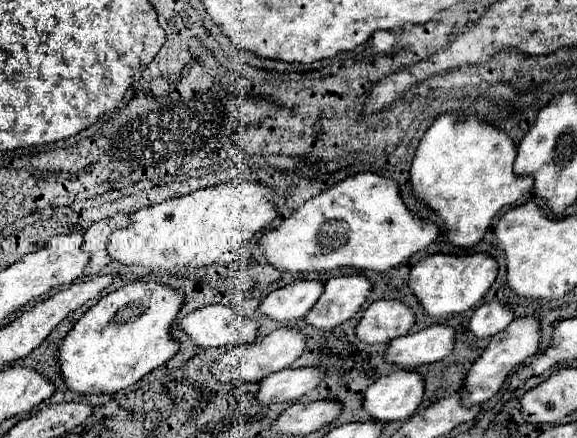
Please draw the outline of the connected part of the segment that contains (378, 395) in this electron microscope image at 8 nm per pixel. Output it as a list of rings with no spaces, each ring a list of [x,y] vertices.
[[[394,371],[374,381],[364,393],[364,411],[378,421],[404,421],[424,399],[424,377],[416,371]]]

